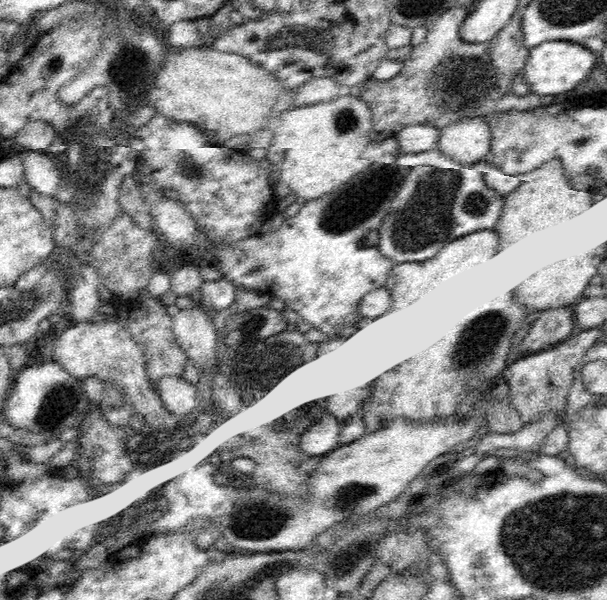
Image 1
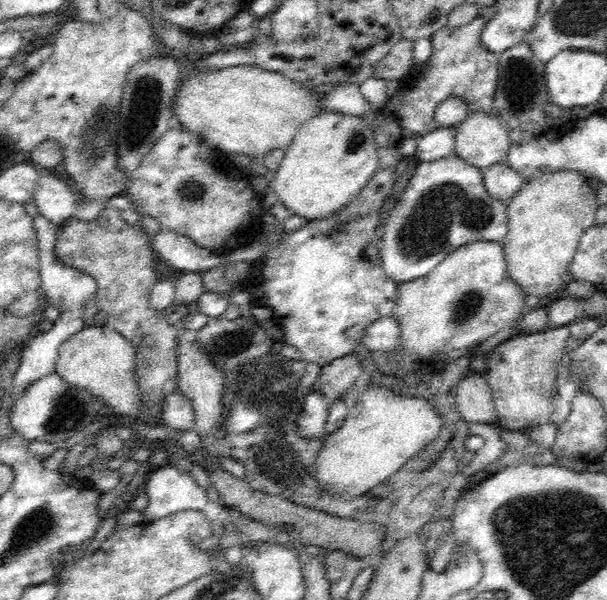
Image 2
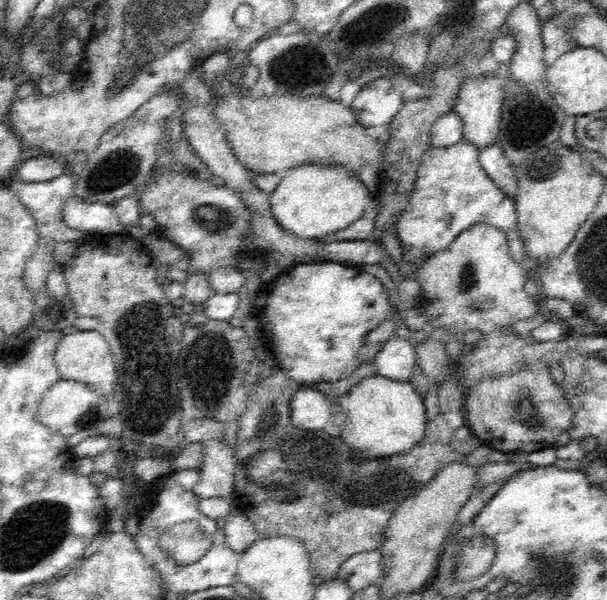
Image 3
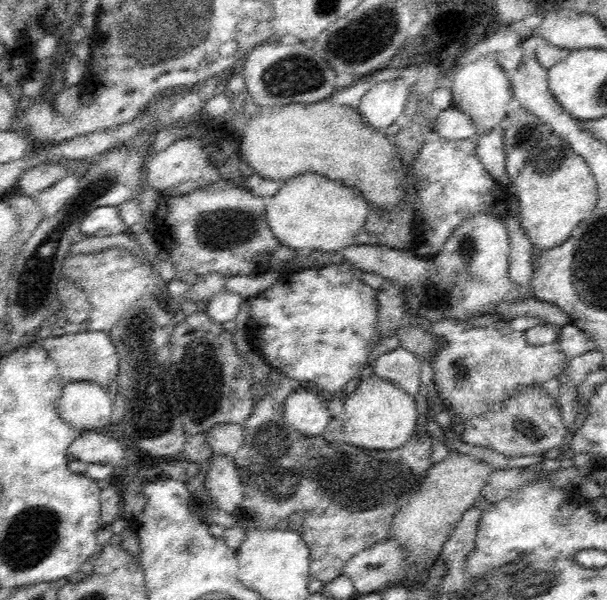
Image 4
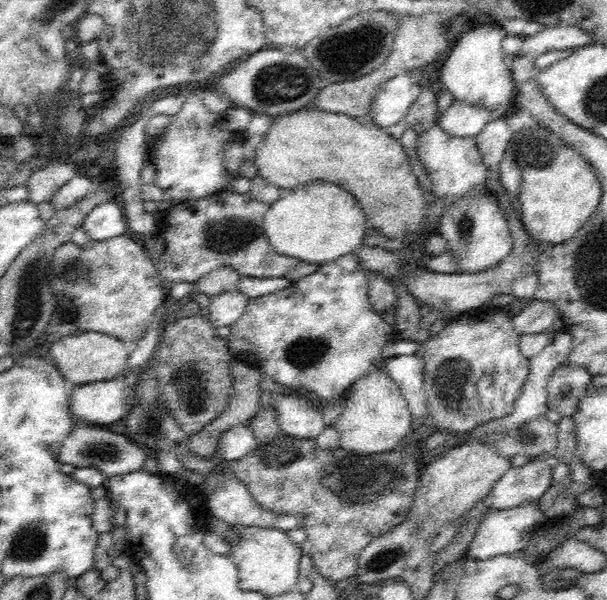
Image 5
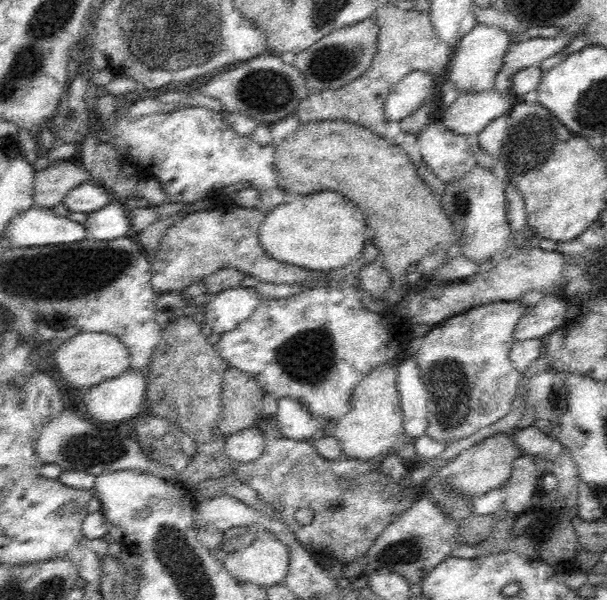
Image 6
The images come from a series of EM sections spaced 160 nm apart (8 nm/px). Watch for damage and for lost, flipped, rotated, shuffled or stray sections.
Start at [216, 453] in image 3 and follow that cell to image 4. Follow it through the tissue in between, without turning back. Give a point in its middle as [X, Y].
[223, 484]

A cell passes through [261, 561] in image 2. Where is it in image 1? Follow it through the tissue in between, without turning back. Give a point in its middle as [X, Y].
[300, 591]

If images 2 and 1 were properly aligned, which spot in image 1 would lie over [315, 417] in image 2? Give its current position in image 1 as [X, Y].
[332, 431]

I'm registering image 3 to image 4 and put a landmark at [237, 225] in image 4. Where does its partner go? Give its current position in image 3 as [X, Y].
[237, 225]

